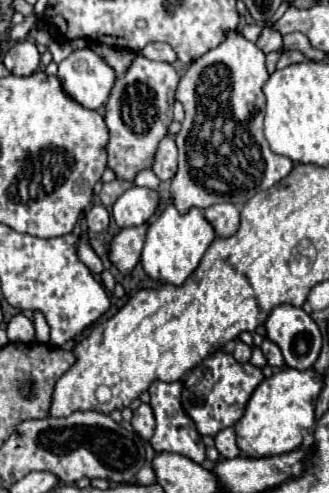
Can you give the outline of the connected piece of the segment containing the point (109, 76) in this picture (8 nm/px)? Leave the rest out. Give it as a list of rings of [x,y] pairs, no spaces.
[[[83,48],[59,64],[57,78],[67,96],[89,110],[97,110],[111,92],[115,72],[93,50]]]

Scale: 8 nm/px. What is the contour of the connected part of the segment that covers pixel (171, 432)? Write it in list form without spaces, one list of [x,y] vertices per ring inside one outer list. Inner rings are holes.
[[[155,380],[151,384],[151,388],[149,388],[151,408],[153,408],[153,414],[155,414],[155,420],[157,420],[155,434],[151,438],[151,446],[157,454],[175,452],[175,454],[189,456],[193,462],[201,464],[205,460],[205,444],[201,440],[201,434],[195,428],[195,422],[181,408],[181,392],[183,392],[183,382],[181,380],[177,380],[177,382]]]

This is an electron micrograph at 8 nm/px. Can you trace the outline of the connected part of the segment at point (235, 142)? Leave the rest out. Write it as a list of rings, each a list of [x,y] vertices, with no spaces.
[[[239,30],[227,32],[225,40],[217,48],[209,50],[205,56],[197,58],[181,78],[175,98],[185,106],[185,120],[175,138],[179,148],[179,170],[177,176],[171,180],[173,204],[181,214],[187,214],[191,208],[205,210],[221,202],[245,206],[245,202],[251,200],[259,190],[275,186],[293,170],[293,162],[271,152],[263,136],[265,96],[261,88],[267,78],[269,72],[265,68],[265,54]]]

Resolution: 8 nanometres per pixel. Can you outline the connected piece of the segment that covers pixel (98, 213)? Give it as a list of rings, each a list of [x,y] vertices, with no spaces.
[[[103,204],[93,206],[87,212],[87,226],[93,232],[103,232],[109,226],[109,220],[111,220],[111,216],[109,216],[109,212],[107,212],[107,208]]]

